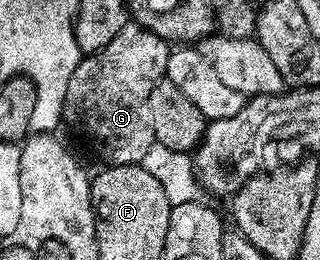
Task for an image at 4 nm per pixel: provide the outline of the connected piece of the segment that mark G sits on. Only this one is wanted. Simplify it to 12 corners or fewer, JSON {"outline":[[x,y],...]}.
{"outline":[[129,20],[83,55],[69,122],[113,166],[156,143],[169,43]]}

